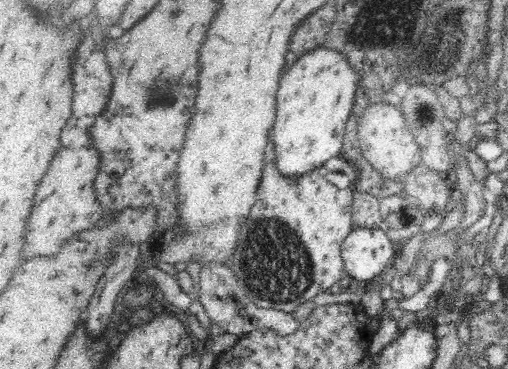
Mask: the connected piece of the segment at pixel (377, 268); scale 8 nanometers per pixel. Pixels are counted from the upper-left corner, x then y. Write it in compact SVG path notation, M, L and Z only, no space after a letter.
M355 227L342 244L342 257L345 261L345 269L348 277L353 280L369 281L377 280L382 269L391 261L394 253L393 241L388 237L384 229L372 227Z

